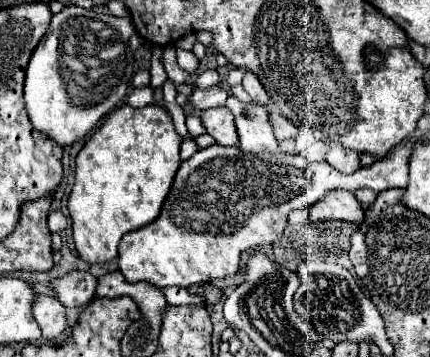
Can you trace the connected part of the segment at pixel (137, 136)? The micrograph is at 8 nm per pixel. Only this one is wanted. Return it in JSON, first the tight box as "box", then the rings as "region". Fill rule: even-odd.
{"box":[68,105,180,263],"region":[[[130,105],[116,107],[86,141],[76,157],[76,181],[70,191],[68,211],[72,217],[74,245],[86,263],[108,263],[118,255],[120,239],[132,229],[142,229],[158,219],[164,199],[172,187],[174,175],[180,167],[180,135],[174,129],[172,117],[158,105],[134,109]]]}

